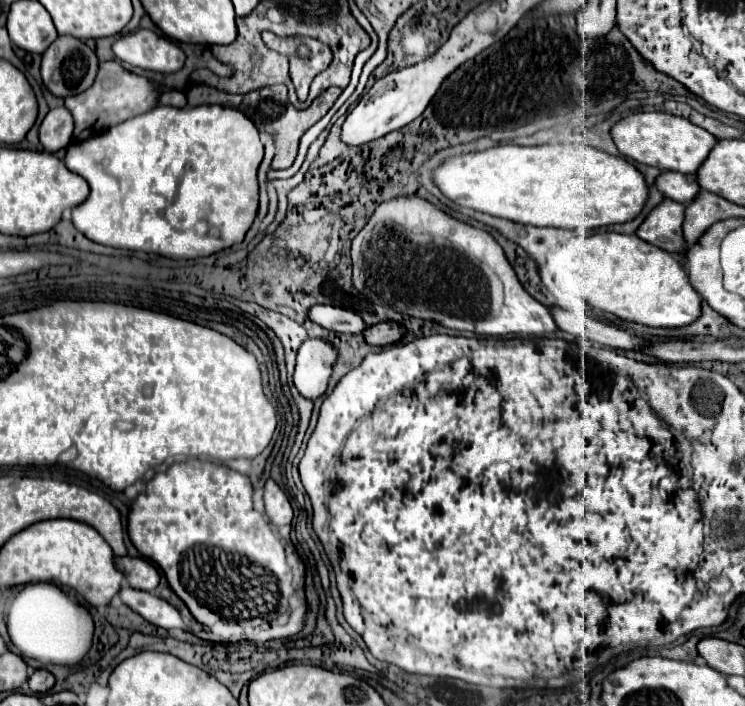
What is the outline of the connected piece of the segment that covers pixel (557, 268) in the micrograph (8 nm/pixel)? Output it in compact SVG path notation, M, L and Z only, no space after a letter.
M596 233L570 239L552 251L552 275L558 289L586 299L592 307L624 321L648 327L684 327L700 317L702 297L690 285L684 265L668 251L636 235Z

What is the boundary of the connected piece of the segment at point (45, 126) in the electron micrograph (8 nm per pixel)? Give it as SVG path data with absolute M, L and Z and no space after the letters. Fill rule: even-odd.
M66 107L50 109L40 125L40 143L46 151L56 153L70 145L72 131L74 131L74 119Z

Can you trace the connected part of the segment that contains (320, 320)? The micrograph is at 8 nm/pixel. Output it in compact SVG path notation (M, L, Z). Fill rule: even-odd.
M314 305L314 309L308 311L310 321L316 325L322 325L326 329L338 331L338 333L362 333L364 321L348 309L342 307L330 307L330 305Z

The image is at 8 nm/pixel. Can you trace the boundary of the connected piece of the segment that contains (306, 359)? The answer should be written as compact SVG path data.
M306 339L302 343L294 371L294 385L300 395L314 401L326 391L336 357L336 349L322 339Z

